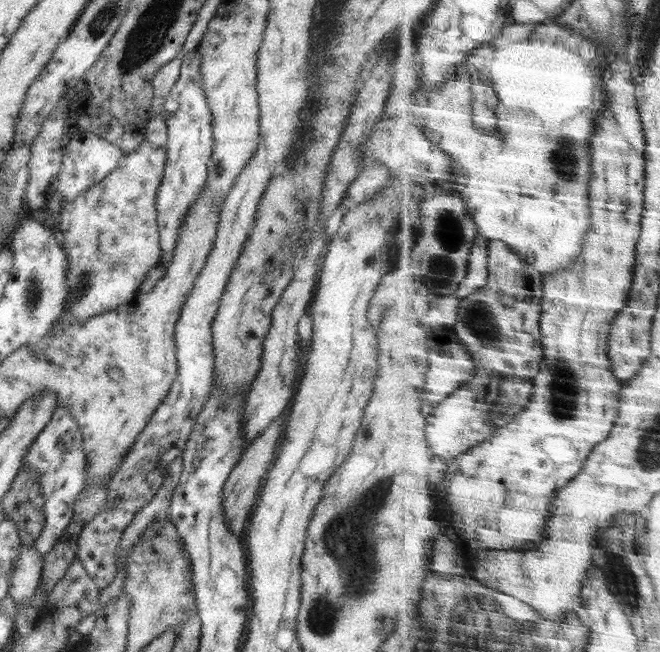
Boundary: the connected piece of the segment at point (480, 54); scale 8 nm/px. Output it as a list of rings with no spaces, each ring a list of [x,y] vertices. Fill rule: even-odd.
[[[558,23],[506,26],[508,28],[503,28],[499,40],[478,48],[465,64],[458,66],[458,80],[448,82],[444,86],[446,90],[432,92],[424,86],[412,99],[403,99],[406,106],[398,110],[397,115],[402,120],[411,120],[432,142],[452,154],[454,178],[450,183],[473,213],[482,235],[491,241],[506,241],[540,272],[564,272],[572,268],[584,252],[586,236],[593,228],[593,205],[590,204],[593,149],[590,140],[596,134],[600,114],[608,106],[604,74],[612,62],[609,42],[599,44],[584,31]],[[474,80],[494,86],[500,97],[500,108],[496,110],[500,124],[491,134],[475,129],[473,121],[468,124],[468,102],[476,102],[472,92]]]

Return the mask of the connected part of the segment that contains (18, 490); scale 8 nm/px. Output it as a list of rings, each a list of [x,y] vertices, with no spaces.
[[[20,468],[14,482],[10,484],[10,490],[2,498],[1,505],[5,514],[10,516],[18,527],[20,544],[34,543],[46,523],[45,500],[38,488],[38,480],[34,480],[30,472]]]

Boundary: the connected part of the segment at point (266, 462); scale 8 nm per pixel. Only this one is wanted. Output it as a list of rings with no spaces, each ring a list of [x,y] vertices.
[[[287,412],[283,413],[283,415],[268,423],[264,430],[260,431],[260,435],[247,446],[242,458],[238,460],[238,464],[232,468],[228,480],[226,480],[224,488],[222,488],[223,511],[226,514],[230,531],[234,531],[236,535],[242,534],[242,530],[247,528],[253,512],[253,506],[256,504],[256,500],[258,500],[258,492],[260,492],[262,482],[266,478],[268,466],[271,466],[272,460],[276,457],[278,440],[282,438],[281,432],[283,432],[284,425],[287,424],[288,420]]]

